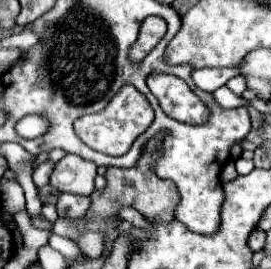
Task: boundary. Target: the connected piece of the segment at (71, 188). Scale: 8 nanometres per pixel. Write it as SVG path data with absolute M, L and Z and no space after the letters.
M66 155L58 161L50 177L50 185L54 185L60 193L90 195L94 191L94 177L96 163L86 161L78 155Z

